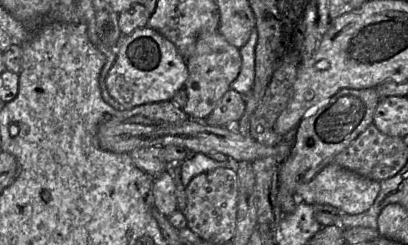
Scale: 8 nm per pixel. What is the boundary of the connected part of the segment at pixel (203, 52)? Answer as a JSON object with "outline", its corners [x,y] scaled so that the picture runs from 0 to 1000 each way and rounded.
{"outline":[[[493,131],[480,163],[473,220],[456,241],[461,318],[451,363],[458,416],[449,441],[466,486],[502,490],[547,388],[566,359],[593,261],[588,204],[554,167],[534,131]]]}

